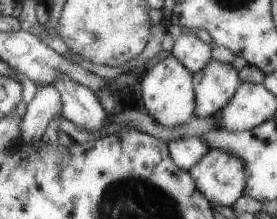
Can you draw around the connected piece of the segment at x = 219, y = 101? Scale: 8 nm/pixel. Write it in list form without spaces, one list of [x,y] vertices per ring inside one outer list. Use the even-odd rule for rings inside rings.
[[[211,60],[203,70],[194,74],[195,117],[220,114],[232,102],[242,84],[240,72],[235,66]]]

